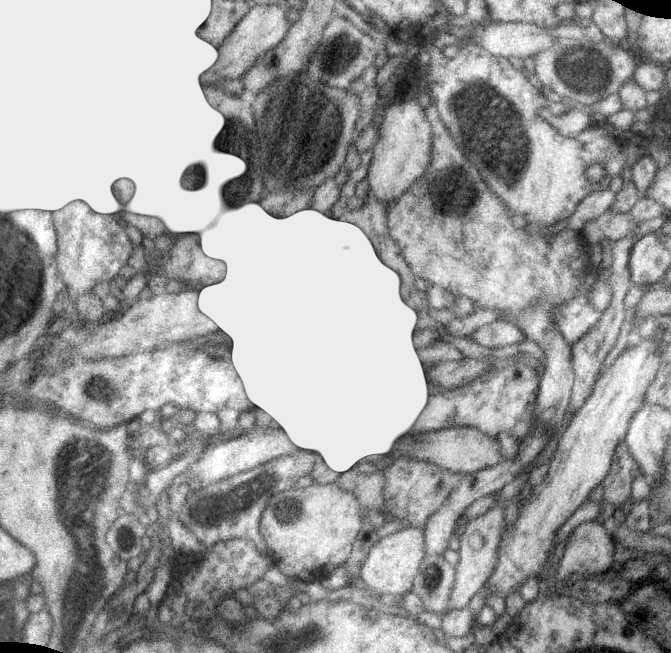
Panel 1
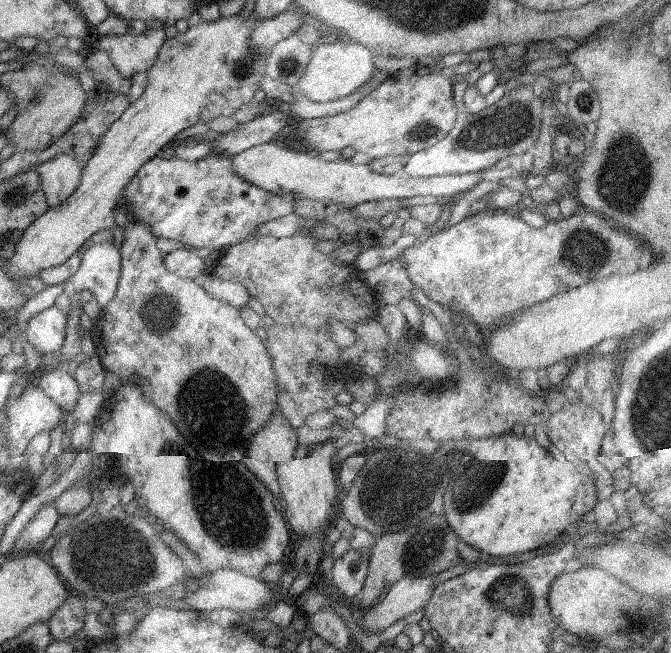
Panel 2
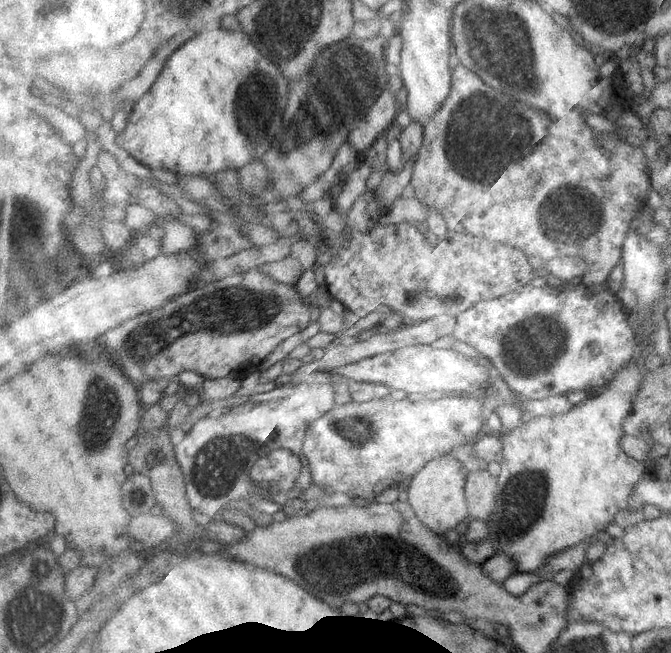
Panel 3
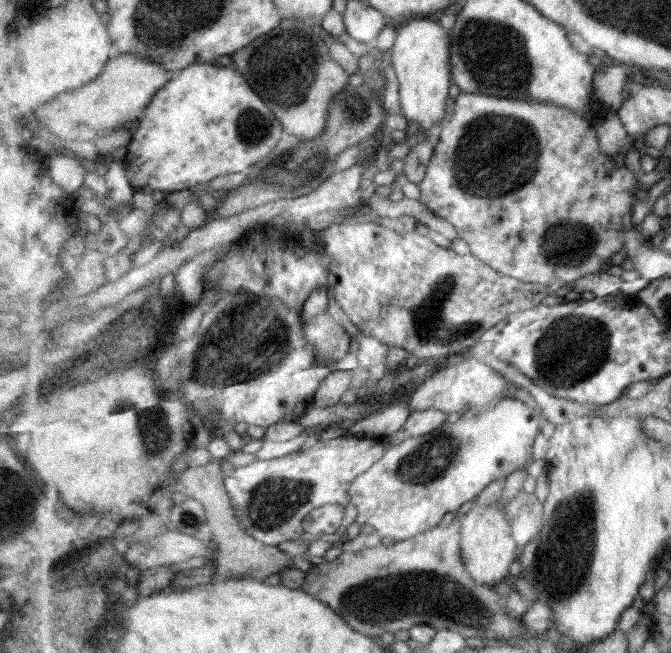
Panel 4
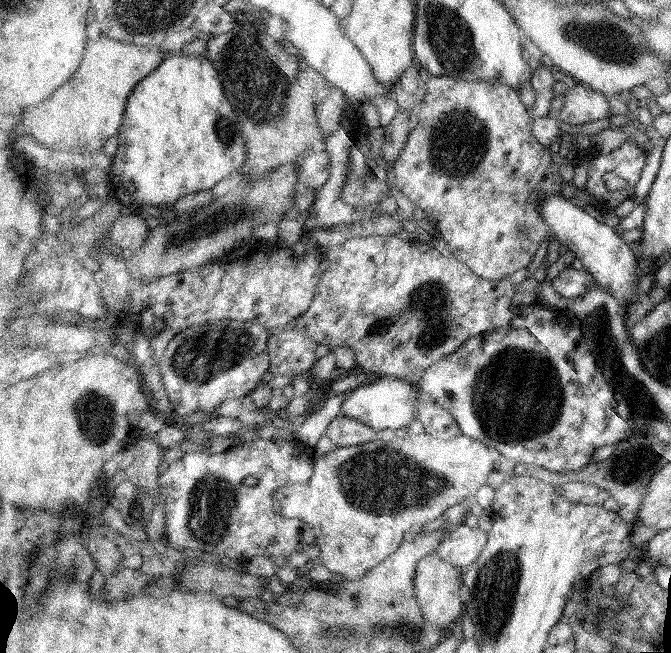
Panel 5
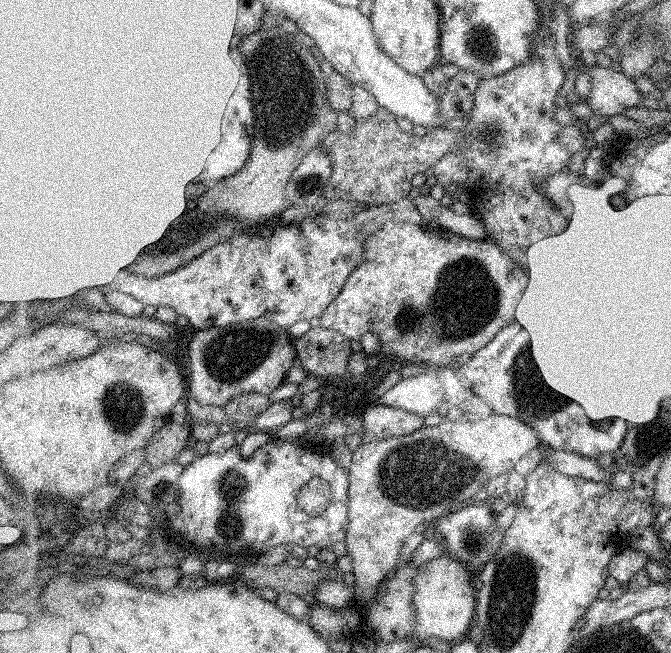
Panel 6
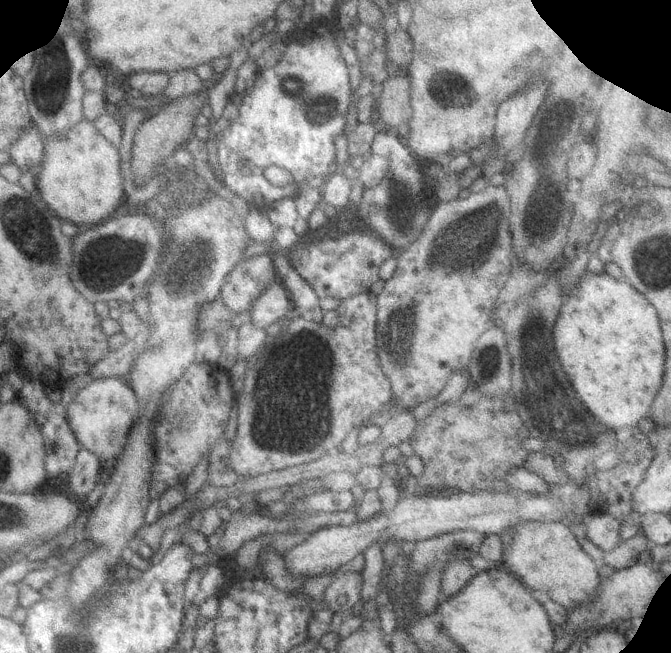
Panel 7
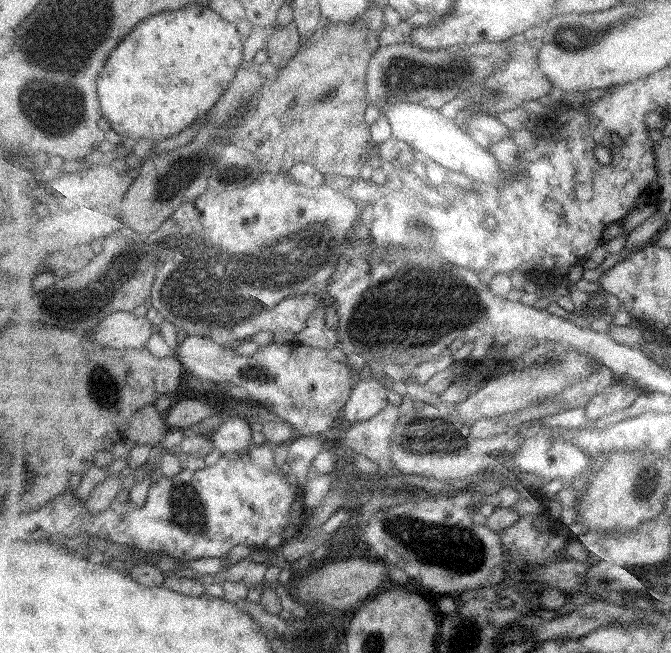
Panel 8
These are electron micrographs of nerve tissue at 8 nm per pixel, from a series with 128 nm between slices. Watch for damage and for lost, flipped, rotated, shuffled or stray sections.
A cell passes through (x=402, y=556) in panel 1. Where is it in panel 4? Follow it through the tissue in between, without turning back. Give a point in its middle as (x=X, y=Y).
(x=489, y=546)

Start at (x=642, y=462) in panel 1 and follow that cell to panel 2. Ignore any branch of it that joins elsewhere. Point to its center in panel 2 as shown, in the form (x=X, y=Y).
(x=58, y=175)

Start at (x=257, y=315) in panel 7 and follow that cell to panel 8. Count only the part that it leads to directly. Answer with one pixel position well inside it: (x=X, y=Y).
(x=367, y=401)

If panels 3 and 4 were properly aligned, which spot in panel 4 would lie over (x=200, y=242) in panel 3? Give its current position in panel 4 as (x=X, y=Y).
(x=203, y=249)

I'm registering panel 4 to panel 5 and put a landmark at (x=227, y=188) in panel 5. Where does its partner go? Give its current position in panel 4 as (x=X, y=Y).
(x=249, y=166)

